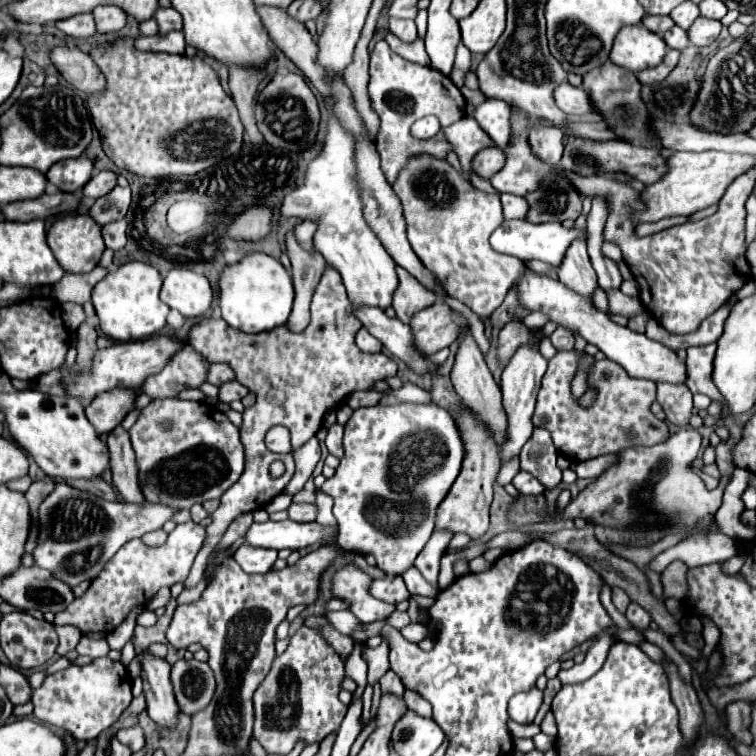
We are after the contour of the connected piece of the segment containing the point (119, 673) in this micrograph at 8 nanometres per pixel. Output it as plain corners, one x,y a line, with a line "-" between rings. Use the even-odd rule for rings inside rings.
108,657
94,659
84,667
70,665
68,669
48,675
42,687
32,693
34,717
68,731
78,741
96,739
120,717
130,701
132,691
128,671
120,661
110,661

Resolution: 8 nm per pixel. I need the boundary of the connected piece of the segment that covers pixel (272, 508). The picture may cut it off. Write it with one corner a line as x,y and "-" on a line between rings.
281,493
266,505
265,510
267,511
268,514
287,510
291,502
292,502
291,495

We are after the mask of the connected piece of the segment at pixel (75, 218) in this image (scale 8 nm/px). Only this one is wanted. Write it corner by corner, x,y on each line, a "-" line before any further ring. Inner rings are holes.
68,213
68,215
56,217
56,221
48,229
48,245
54,251
60,265
70,273
92,271
98,265
98,261
106,249
104,239
102,239
102,227
88,213
86,215

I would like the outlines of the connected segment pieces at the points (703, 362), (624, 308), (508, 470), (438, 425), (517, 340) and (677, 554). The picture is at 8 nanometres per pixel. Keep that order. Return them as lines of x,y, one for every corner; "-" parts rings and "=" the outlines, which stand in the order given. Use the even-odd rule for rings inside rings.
702,345
702,347
688,347
688,379
686,385
692,393
704,393
710,399
718,399
724,403
720,391
712,383
712,359
714,359
716,345
=
614,289
614,291
610,291
610,295
608,295
608,309
610,309
612,315
620,313
620,315
626,315
626,317
634,317
634,315
638,315
644,307
642,307
642,303
640,303
638,299
626,297
624,293
620,293
620,291
=
514,457
510,463
504,463
504,465
502,465
502,469
500,469
498,477
496,477
496,483
498,483
498,485
508,485
518,471
520,471
518,457
=
434,401
360,407
344,425
344,457
322,491
334,499
340,533
336,543
346,551
376,555
384,573
400,575
424,549
436,523
436,509
458,477
464,447
454,417
-
410,497
424,503
408,503
-
390,503
406,503
406,515
420,515
418,525
390,525
=
510,321
508,325
504,325
498,335
498,347
496,347
496,357
500,361
500,367
504,367
510,361
510,357
518,351
518,347
536,345
536,343
538,341
534,333
530,333
530,329
526,329
520,321
=
696,533
656,555
648,563
648,569
654,573
662,573
666,565
676,559
684,561
688,567
700,567
708,563
722,563
738,553
740,553
740,543
736,539
730,539
722,533
708,533
708,535

